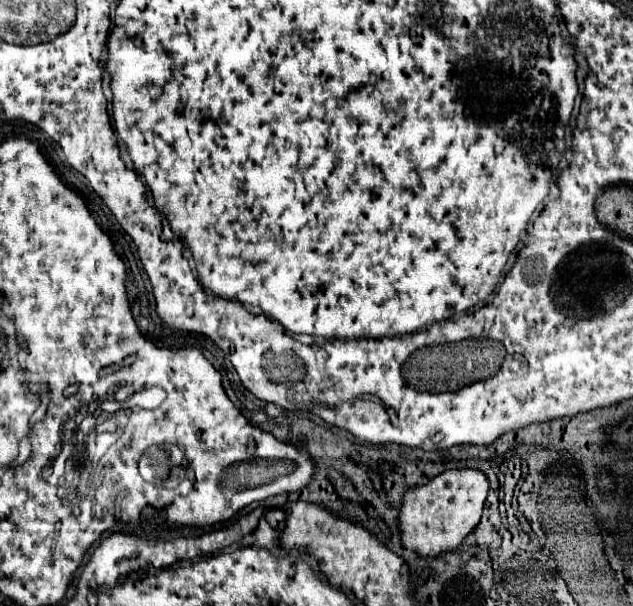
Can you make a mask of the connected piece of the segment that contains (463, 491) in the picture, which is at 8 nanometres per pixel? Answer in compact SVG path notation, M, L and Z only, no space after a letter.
M474 468L447 470L439 476L435 476L429 484L411 488L403 498L403 508L401 508L401 514L399 514L403 546L415 548L417 552L421 552L425 556L439 556L441 552L455 550L465 540L465 536L477 526L485 498L487 498L487 492L489 492L487 476L479 469Z

